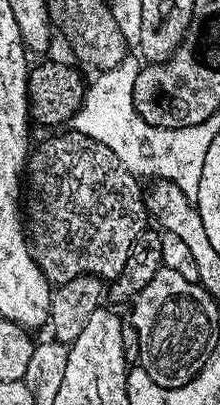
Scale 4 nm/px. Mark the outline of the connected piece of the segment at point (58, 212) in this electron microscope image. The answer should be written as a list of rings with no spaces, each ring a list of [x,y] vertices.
[[[63,131],[67,132],[51,136],[39,149],[36,147],[27,162],[25,184],[31,187],[31,197],[25,200],[25,224],[29,229],[29,243],[39,269],[52,286],[68,284],[78,276],[97,276],[110,282],[125,270],[137,234],[148,227],[145,192],[139,189],[132,169],[123,165],[109,147],[83,133]]]

